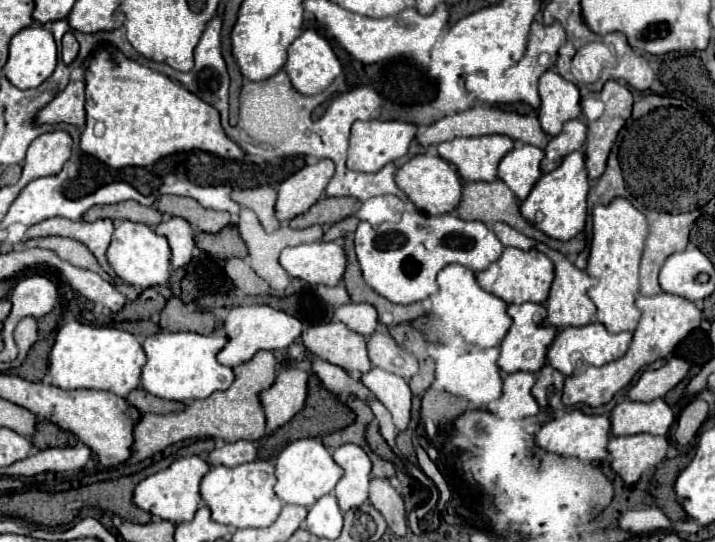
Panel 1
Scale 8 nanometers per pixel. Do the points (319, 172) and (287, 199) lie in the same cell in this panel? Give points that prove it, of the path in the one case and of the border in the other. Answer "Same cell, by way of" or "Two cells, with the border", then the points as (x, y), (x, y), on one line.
Same cell, by way of (310, 172), (302, 184)

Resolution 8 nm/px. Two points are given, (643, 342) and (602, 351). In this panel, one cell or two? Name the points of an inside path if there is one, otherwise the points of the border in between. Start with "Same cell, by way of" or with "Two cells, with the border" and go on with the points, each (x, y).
Two cells, with the border (566, 376), (575, 373), (577, 362), (586, 362), (587, 364), (594, 365), (594, 367), (603, 367), (623, 357), (632, 342), (633, 332)

